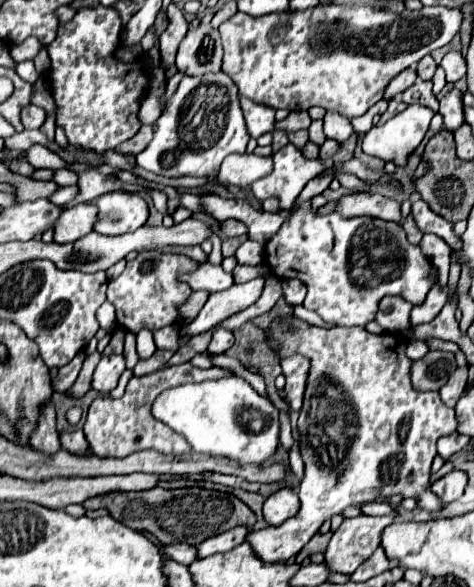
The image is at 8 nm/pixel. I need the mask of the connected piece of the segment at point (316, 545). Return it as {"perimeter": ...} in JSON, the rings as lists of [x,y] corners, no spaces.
{"perimeter":[[[317,533],[317,535],[313,535],[311,541],[298,553],[295,562],[301,564],[305,558],[309,558],[315,553],[323,553],[327,543],[329,543],[329,537],[331,537],[331,533],[325,533],[325,535]]]}

